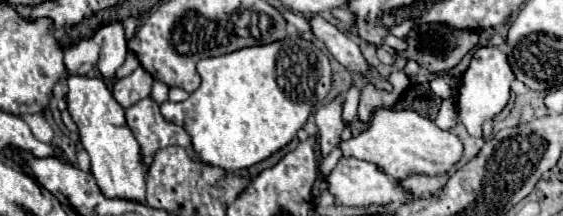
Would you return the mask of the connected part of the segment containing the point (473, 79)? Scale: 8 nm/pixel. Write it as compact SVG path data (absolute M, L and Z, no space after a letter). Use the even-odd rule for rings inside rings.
M483 46L483 48L475 50L473 60L463 74L463 84L459 88L459 98L457 98L459 122L467 128L467 132L471 136L481 136L481 124L485 120L495 118L495 114L499 114L503 110L503 106L509 102L509 88L511 88L513 80L515 80L515 76L511 72L507 56L501 52L501 48Z

